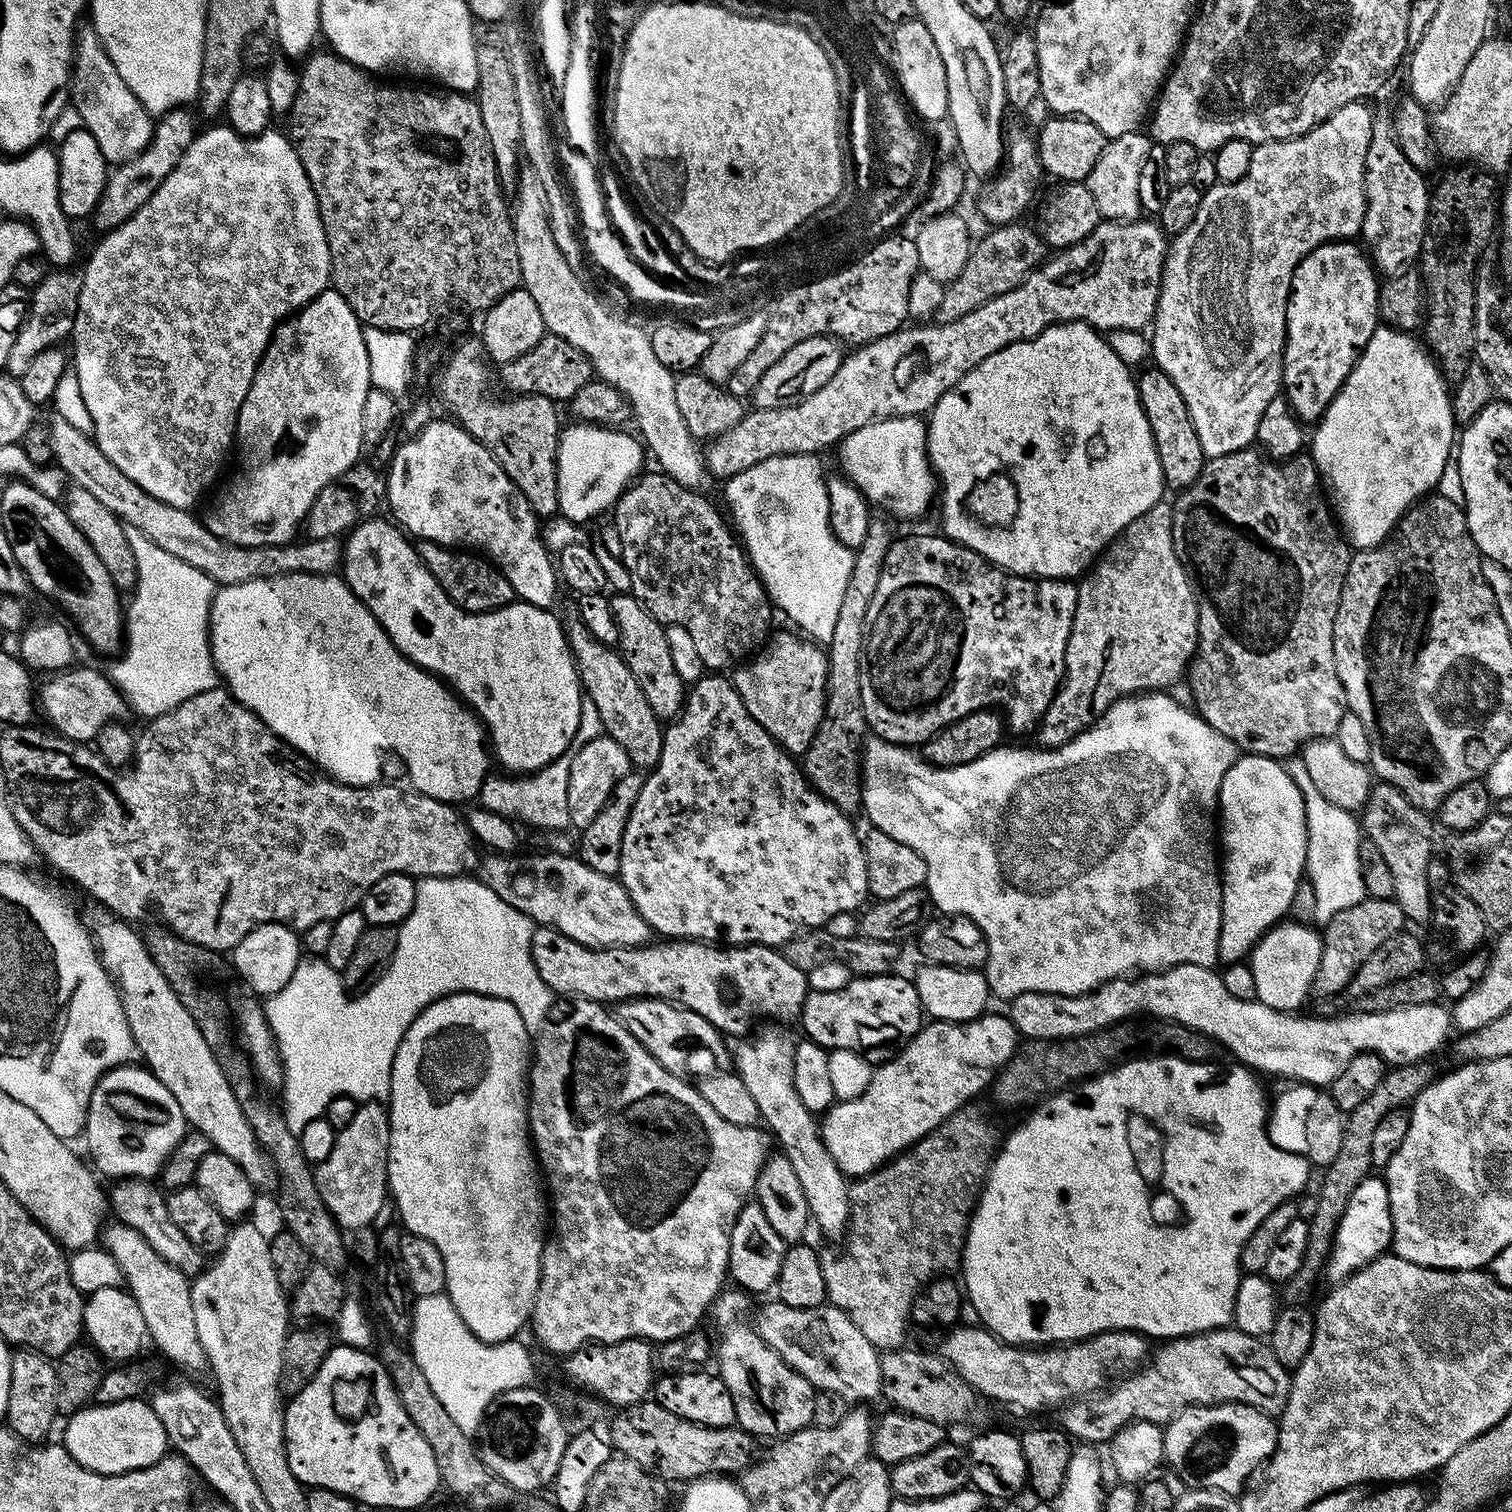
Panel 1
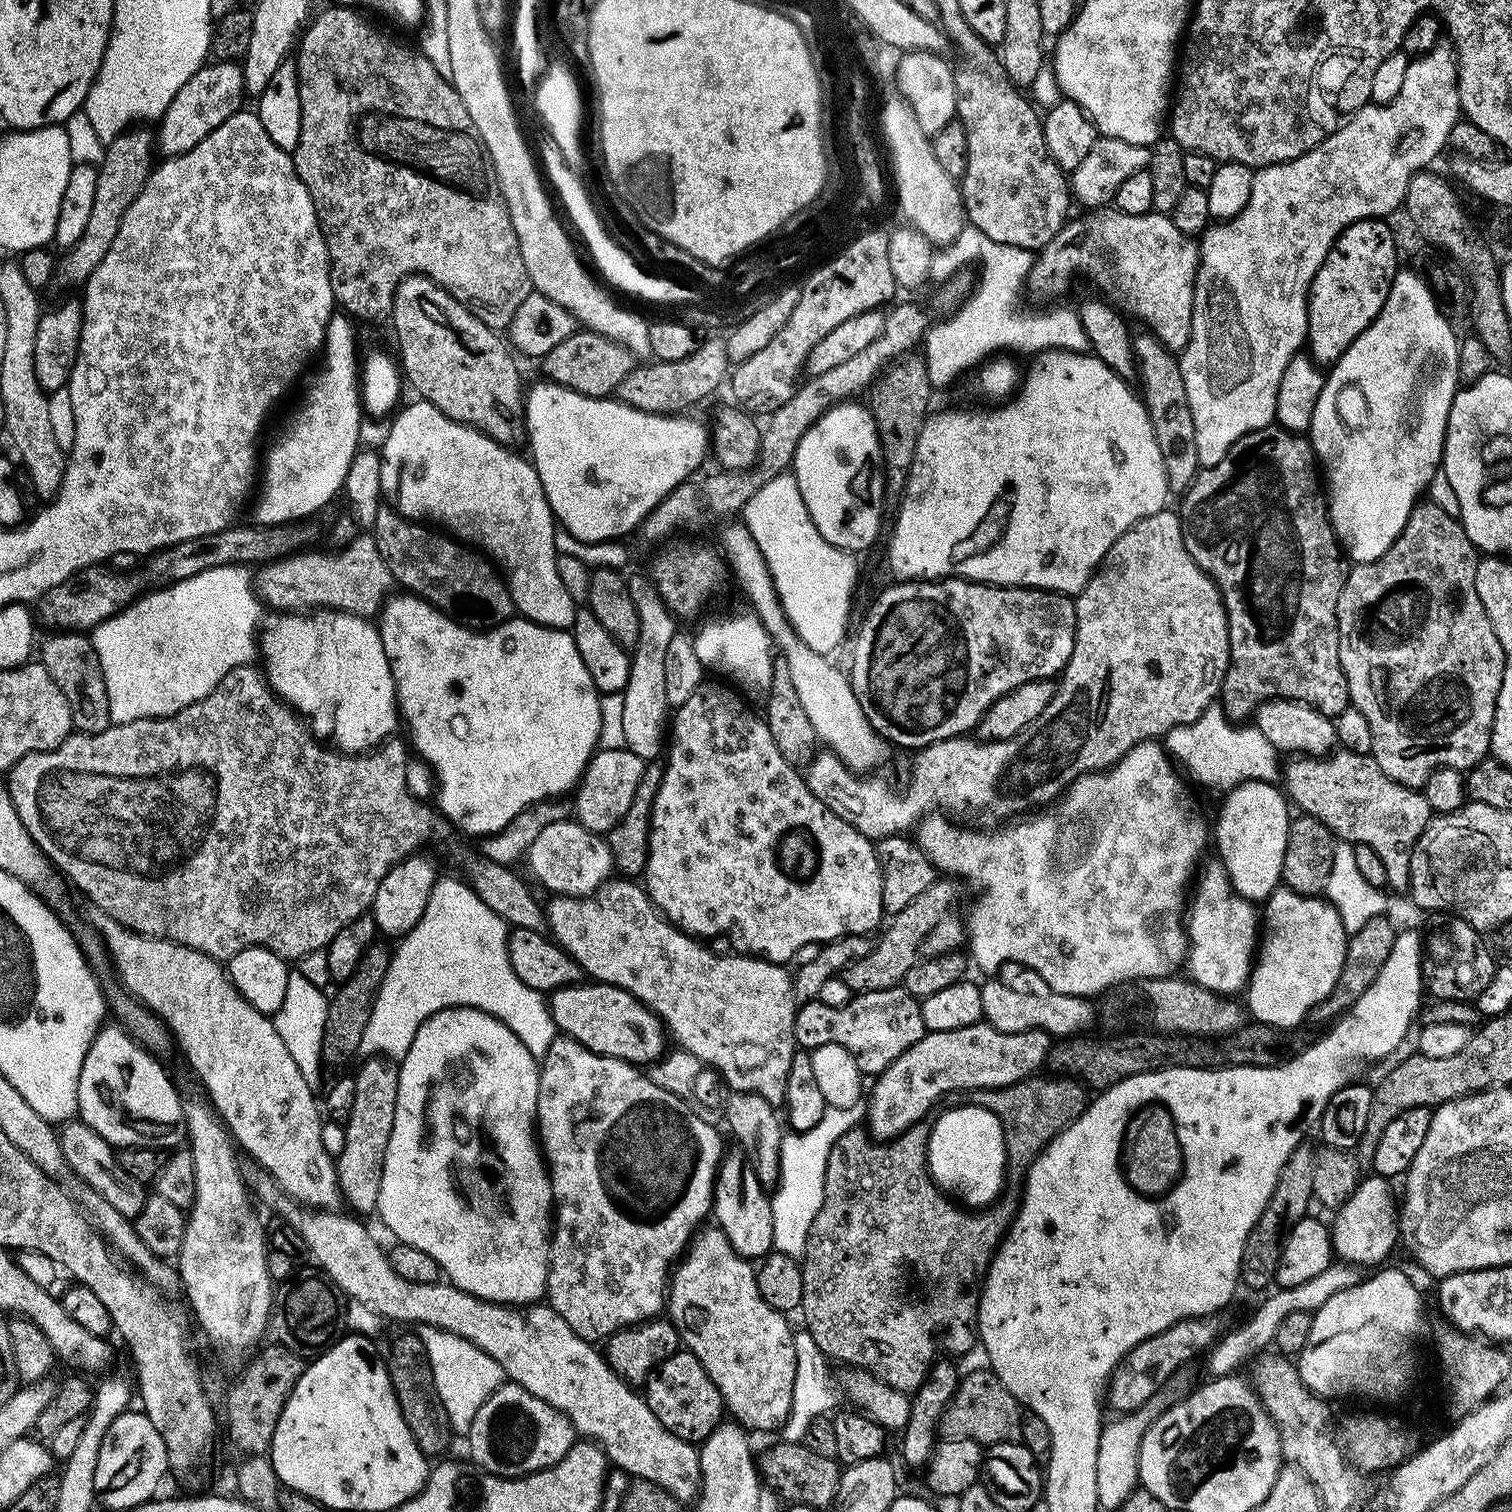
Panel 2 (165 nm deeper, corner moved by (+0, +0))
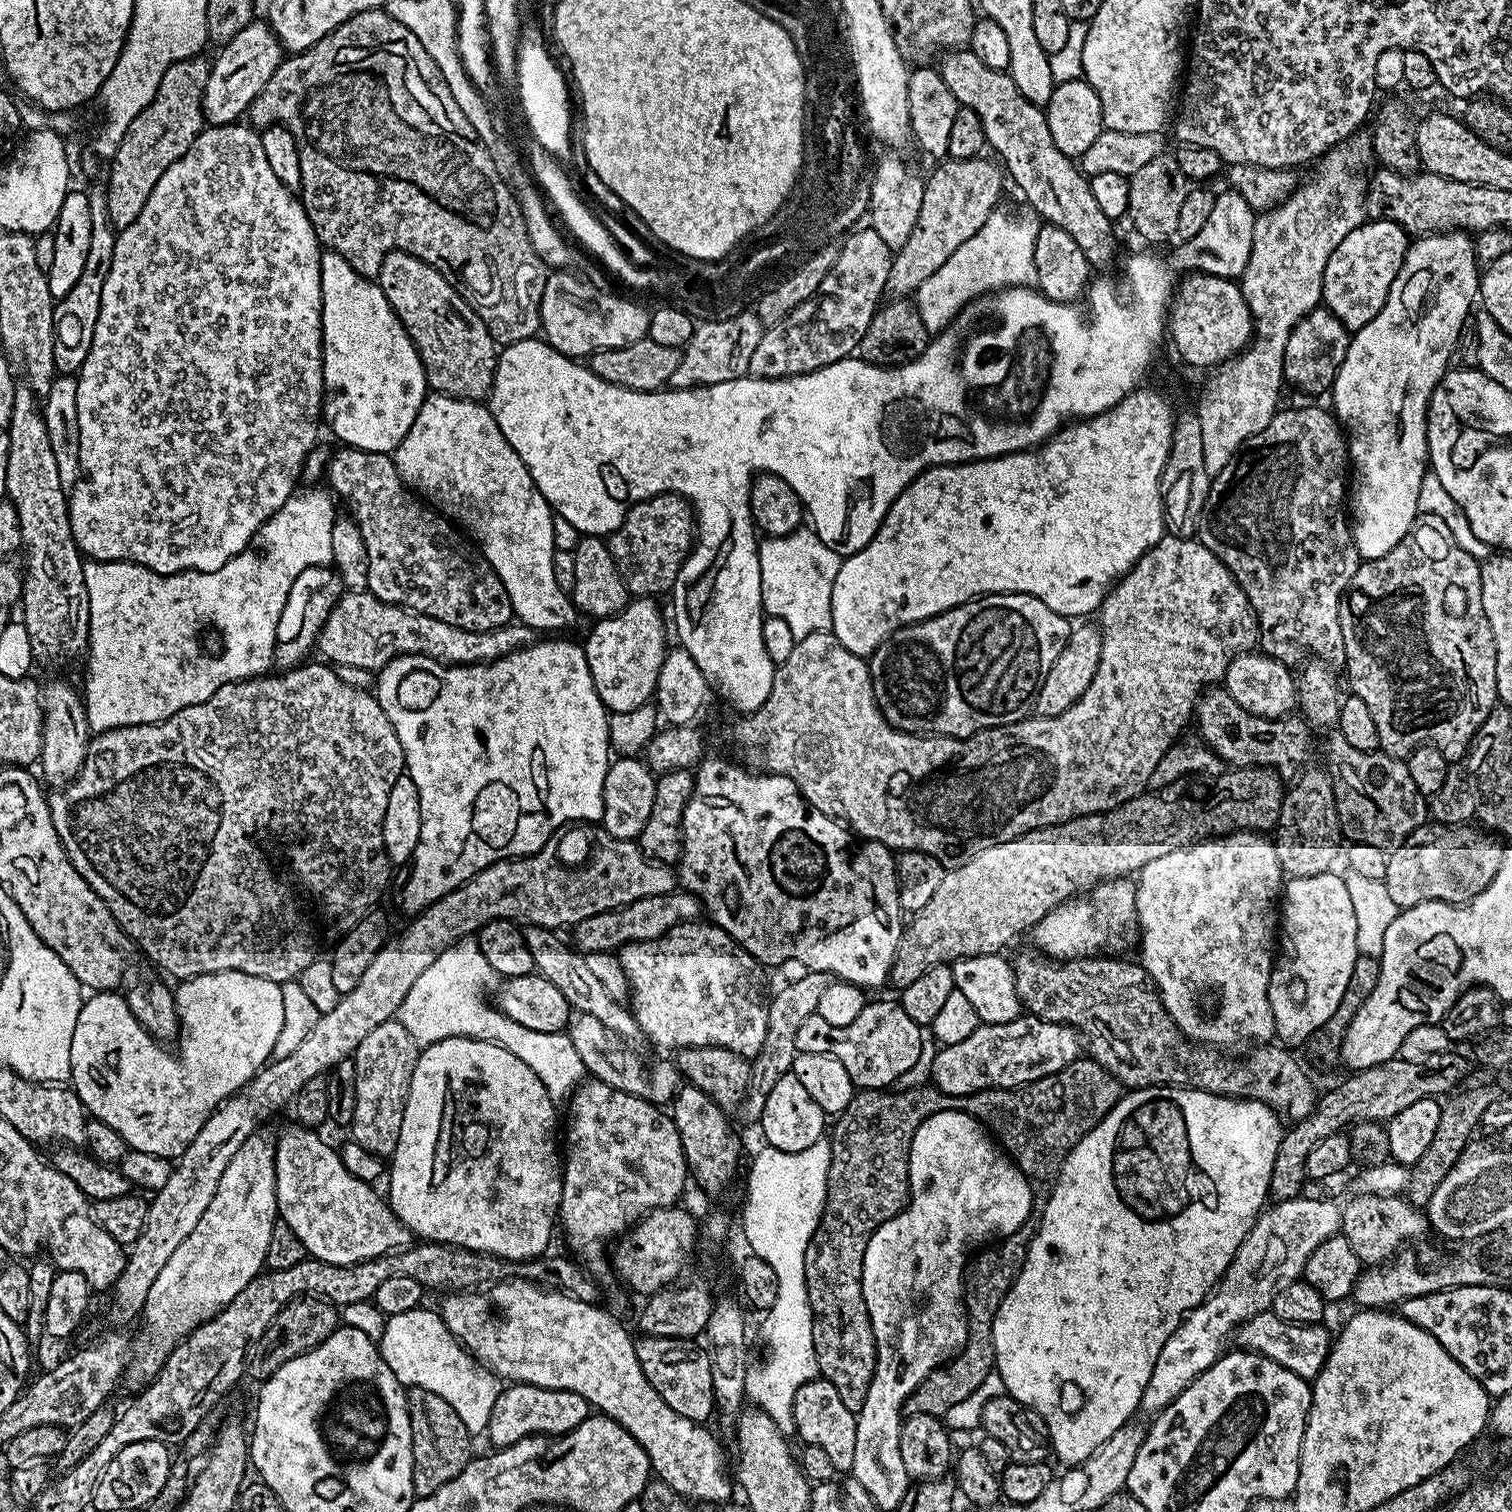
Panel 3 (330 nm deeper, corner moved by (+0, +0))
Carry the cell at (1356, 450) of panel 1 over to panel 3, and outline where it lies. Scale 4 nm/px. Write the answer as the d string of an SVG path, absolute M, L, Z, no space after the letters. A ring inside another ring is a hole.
M1442 232L1435 236L1422 236L1413 239L1408 245L1408 253L1404 255L1404 264L1398 270L1394 282L1390 286L1390 294L1378 310L1378 314L1366 326L1355 329L1354 335L1349 339L1346 358L1338 370L1336 380L1330 389L1332 396L1331 411L1334 413L1341 429L1346 433L1348 442L1348 455L1350 457L1351 467L1356 467L1356 481L1350 484L1350 520L1352 530L1352 541L1356 543L1356 549L1360 555L1361 561L1382 558L1410 530L1410 526L1415 522L1418 515L1418 490L1422 486L1422 478L1426 475L1428 462L1428 403L1432 397L1433 390L1439 386L1440 379L1444 373L1449 371L1451 360L1454 360L1456 343L1460 337L1460 332L1464 325L1469 323L1470 313L1473 311L1472 303L1477 303L1480 290L1480 281L1482 279L1481 269L1478 267L1475 254L1473 237L1463 232Z

